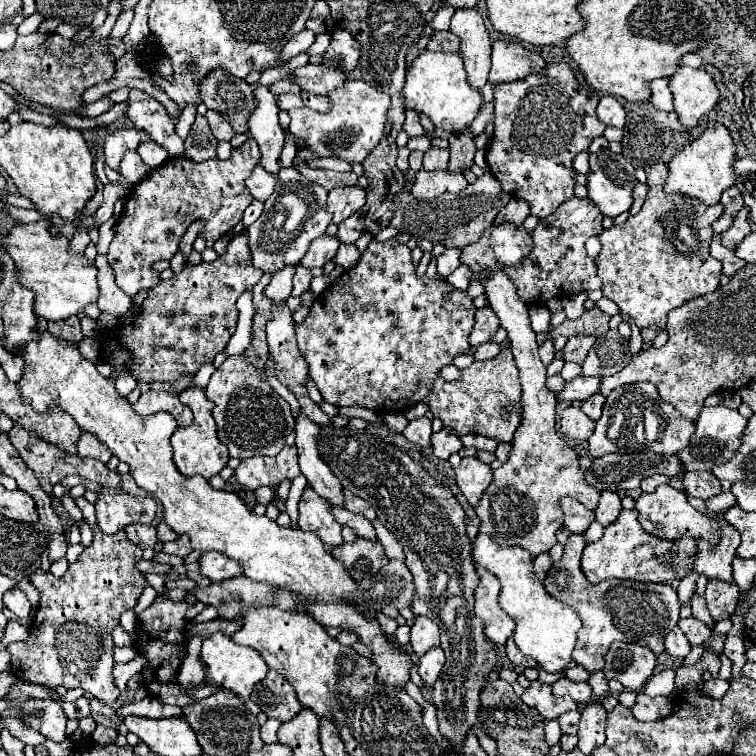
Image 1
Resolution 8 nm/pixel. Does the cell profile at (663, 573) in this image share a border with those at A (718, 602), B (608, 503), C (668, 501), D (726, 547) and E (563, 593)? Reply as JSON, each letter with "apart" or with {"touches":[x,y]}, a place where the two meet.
{"A":"apart","B":{"touches":[615,520]},"C":{"touches":[657,536]},"D":{"touches":[694,557]},"E":{"touches":[615,578]}}

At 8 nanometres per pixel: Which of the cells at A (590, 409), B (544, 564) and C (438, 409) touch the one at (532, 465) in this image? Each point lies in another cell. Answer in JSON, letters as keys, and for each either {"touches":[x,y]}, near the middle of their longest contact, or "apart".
{"A":"apart","B":{"touches":[540,553]},"C":{"touches":[521,393]}}

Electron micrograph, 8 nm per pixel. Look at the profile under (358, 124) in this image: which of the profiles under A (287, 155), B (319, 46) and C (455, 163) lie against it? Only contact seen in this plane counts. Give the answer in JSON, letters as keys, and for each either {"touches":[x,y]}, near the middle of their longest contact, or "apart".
{"A":{"touches":[292,137]},"B":"apart","C":"apart"}

